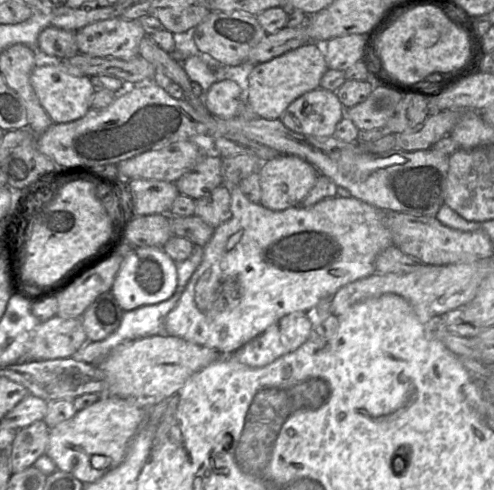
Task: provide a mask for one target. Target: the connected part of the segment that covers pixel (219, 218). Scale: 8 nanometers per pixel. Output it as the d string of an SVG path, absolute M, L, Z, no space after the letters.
M221 185L195 201L194 216L216 229L231 217L231 191Z

